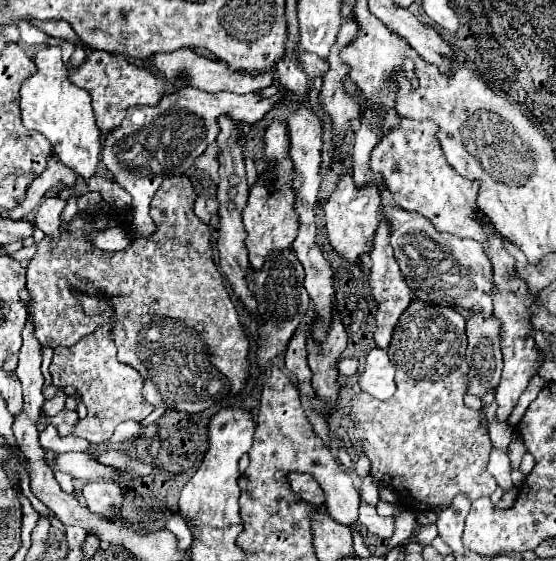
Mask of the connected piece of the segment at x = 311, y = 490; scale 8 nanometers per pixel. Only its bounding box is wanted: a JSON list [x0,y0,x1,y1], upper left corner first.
[289,474,325,506]

